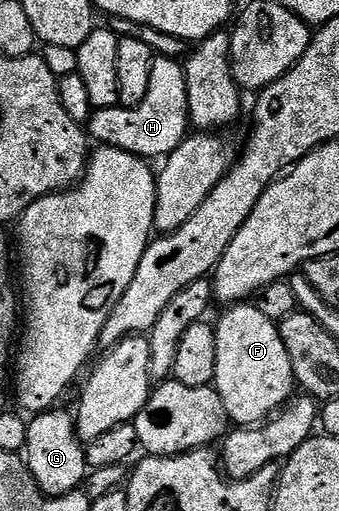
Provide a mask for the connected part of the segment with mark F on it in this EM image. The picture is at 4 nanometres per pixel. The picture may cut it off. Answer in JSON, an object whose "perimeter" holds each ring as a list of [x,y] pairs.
{"perimeter":[[[232,304],[225,310],[228,311],[221,316],[220,323],[214,326],[218,348],[214,388],[222,396],[222,404],[226,404],[229,419],[237,427],[255,426],[271,419],[293,397],[296,377],[286,344],[282,344],[280,327],[275,321],[263,315],[256,304]]]}

